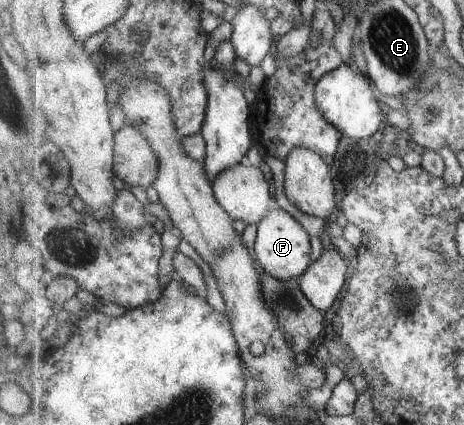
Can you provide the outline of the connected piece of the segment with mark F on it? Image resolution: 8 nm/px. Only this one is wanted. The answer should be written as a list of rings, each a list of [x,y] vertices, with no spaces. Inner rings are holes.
[[[276,207],[269,211],[268,215],[257,225],[257,236],[253,251],[264,271],[276,279],[288,281],[298,279],[312,265],[311,241],[311,235],[290,213]]]

